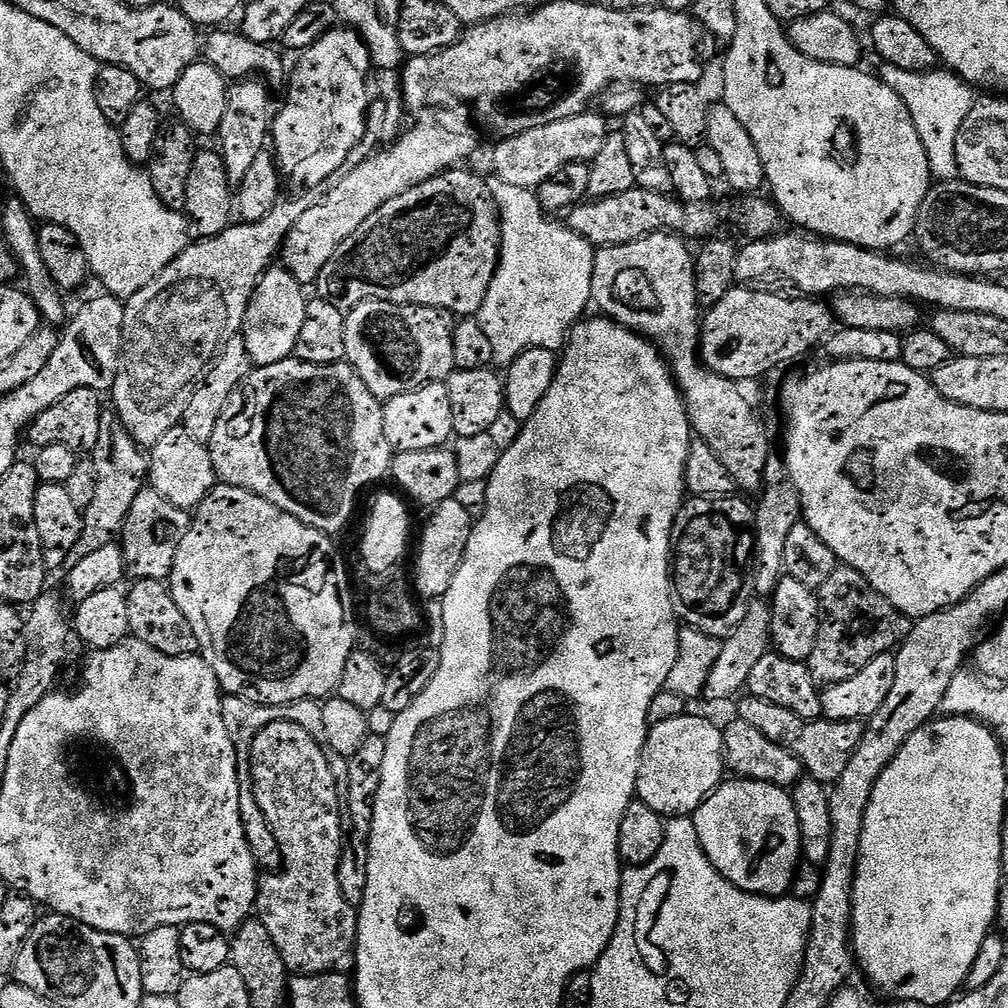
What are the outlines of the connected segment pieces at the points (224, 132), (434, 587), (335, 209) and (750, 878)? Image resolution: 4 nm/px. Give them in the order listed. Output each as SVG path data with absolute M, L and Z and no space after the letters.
M249 78L231 85L226 102L226 118L222 118L222 126L218 133L220 157L226 162L226 174L233 186L239 186L253 168L258 154L266 151L270 140L270 129L273 126L274 107L268 97L270 88L267 83L256 78Z
M453 498L442 502L437 508L431 509L428 525L424 528L424 533L420 536L420 553L416 556L416 580L414 576L414 588L421 597L436 596L443 598L448 593L450 582L454 582L454 574L462 566L466 546L472 537L474 527L474 516L468 513L466 505L460 501L460 498Z
M448 116L445 120L424 120L417 128L410 129L397 144L390 144L362 162L358 170L350 170L350 174L346 174L346 178L338 182L338 186L334 186L334 190L330 190L322 202L308 208L306 214L294 222L284 240L282 264L299 284L315 285L322 266L330 262L334 250L338 250L338 246L342 246L342 242L346 242L346 238L350 238L350 234L354 234L354 230L358 230L358 226L362 226L362 222L366 222L366 218L370 218L378 206L386 206L390 198L406 194L406 190L441 172L461 167L465 163L463 160L475 154L480 140L466 121Z
M728 778L709 794L704 805L692 816L692 821L698 830L698 842L706 858L735 888L753 892L755 896L773 898L783 897L787 893L784 891L796 876L796 863L802 860L798 810L794 810L791 791L766 781Z

